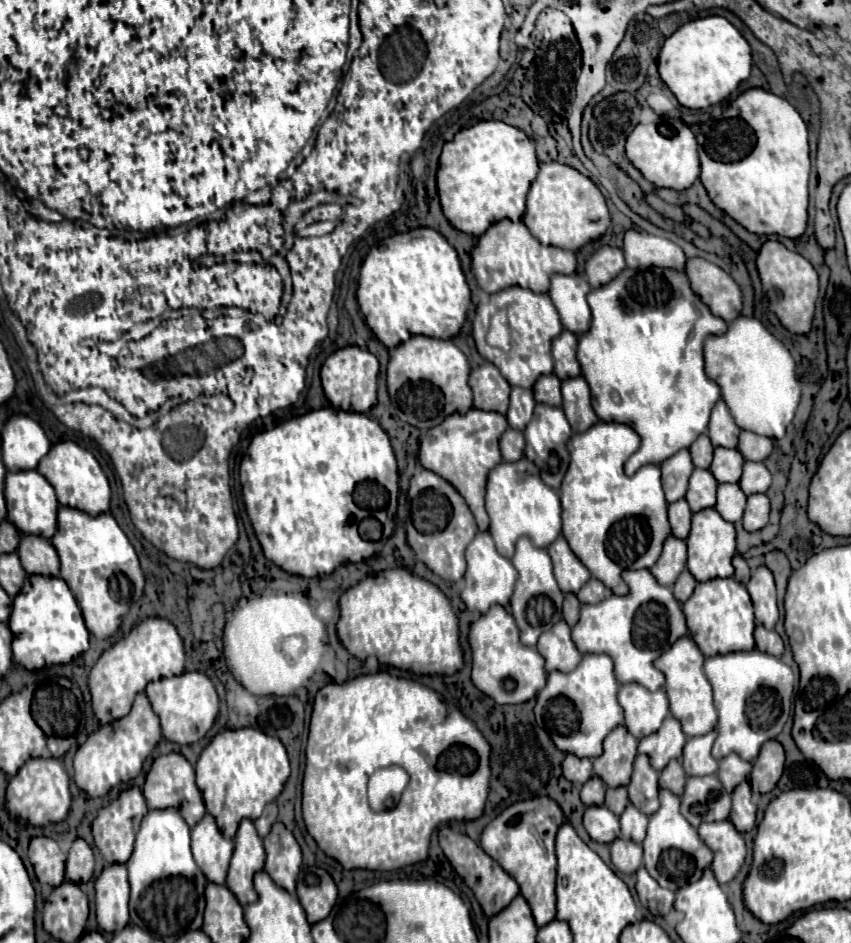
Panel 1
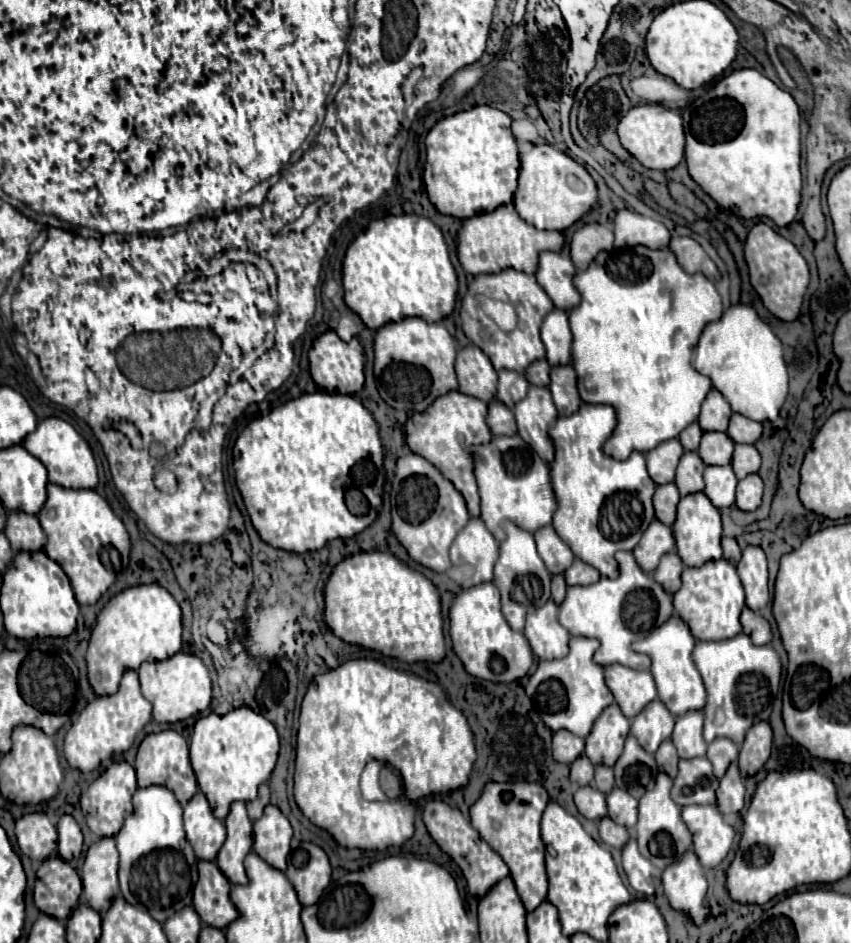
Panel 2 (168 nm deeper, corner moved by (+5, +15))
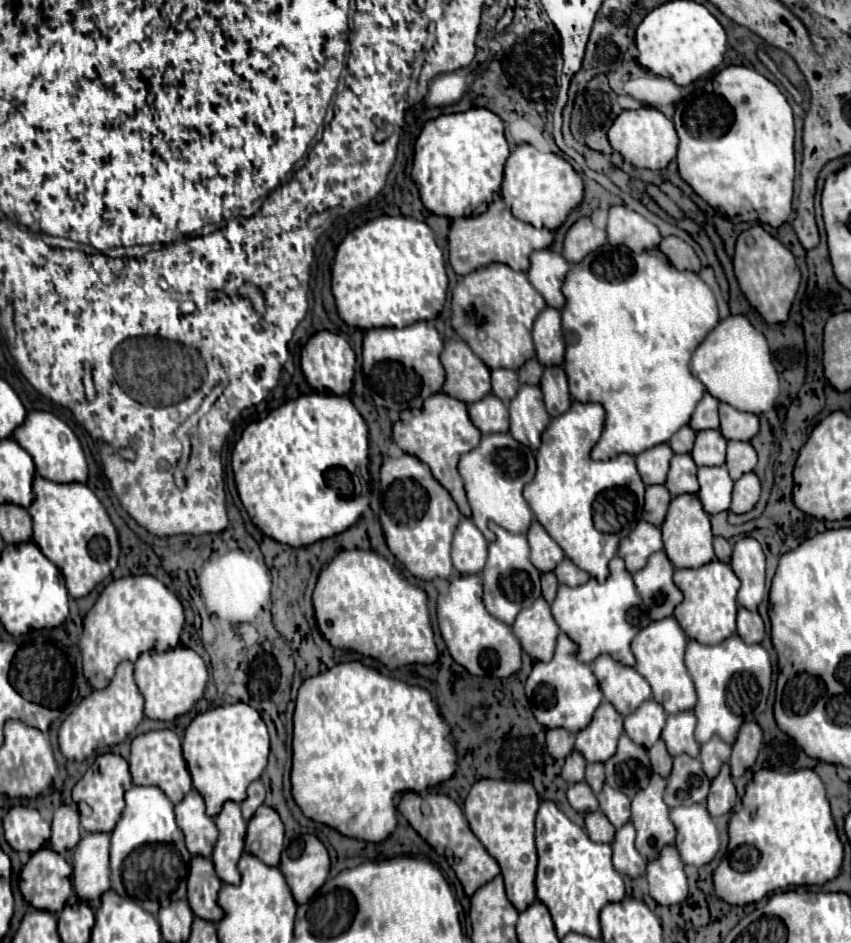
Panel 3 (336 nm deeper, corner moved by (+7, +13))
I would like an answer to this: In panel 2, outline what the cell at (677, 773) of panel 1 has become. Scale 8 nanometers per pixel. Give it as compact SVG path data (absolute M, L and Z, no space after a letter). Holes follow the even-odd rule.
M669 739L663 741L663 743L659 745L659 749L655 751L655 761L657 761L657 765L659 765L659 769L661 769L663 773L667 773L669 777L675 777L679 757L677 757L675 745L673 745Z

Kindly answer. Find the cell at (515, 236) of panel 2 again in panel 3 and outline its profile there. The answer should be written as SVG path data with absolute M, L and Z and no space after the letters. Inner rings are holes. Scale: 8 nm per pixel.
M495 199L485 213L469 219L451 221L449 263L457 275L473 273L489 263L505 263L515 271L527 271L531 251L547 249L551 245L553 245L553 233L549 229L535 229L533 225L519 221L505 207L503 199Z

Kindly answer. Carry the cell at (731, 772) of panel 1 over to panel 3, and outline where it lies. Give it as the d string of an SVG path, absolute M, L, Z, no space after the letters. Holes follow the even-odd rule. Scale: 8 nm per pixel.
M717 737L709 739L709 743L703 743L699 759L703 763L705 775L709 775L709 779L715 779L721 765L729 761L729 755L731 755L731 745L727 745L725 741L721 741Z

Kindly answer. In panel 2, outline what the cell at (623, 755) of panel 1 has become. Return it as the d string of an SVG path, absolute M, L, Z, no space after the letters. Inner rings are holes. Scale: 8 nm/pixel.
M609 705L597 717L591 733L585 737L585 755L593 765L615 765L629 733L629 719L623 717L619 705Z

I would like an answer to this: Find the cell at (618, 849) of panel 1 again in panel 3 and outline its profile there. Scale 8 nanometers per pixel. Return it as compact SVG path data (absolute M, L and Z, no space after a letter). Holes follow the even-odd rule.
M601 811L589 813L585 817L585 827L589 837L597 843L611 843L615 839L615 827L609 823L609 819Z

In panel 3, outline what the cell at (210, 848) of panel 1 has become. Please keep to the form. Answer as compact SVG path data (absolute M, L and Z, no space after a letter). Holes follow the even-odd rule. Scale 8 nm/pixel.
M191 789L189 795L181 803L175 805L177 825L185 833L185 843L191 855L211 857L213 847L217 843L217 825L205 813L205 801L199 791Z

